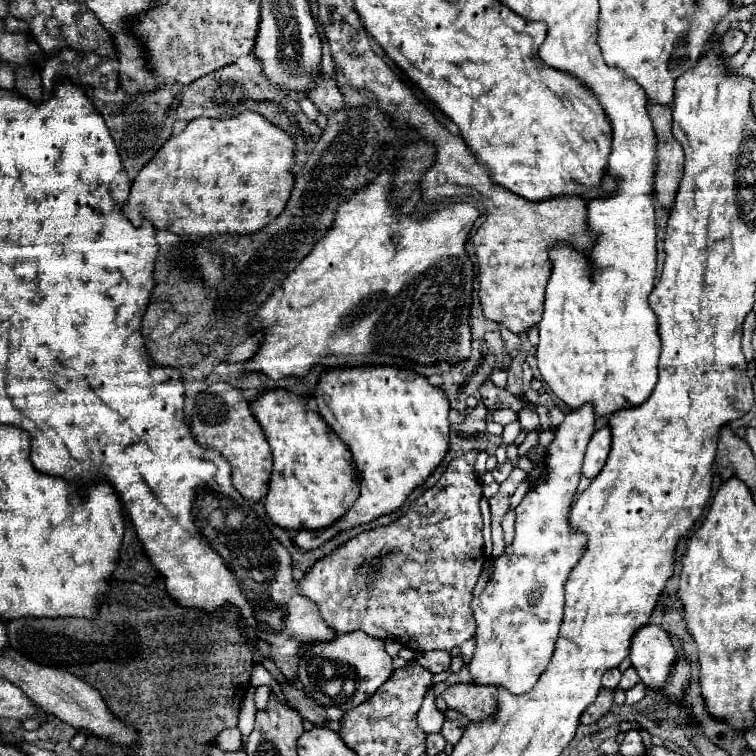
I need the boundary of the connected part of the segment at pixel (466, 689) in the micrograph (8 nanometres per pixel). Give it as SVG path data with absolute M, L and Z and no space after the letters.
M450 685L442 699L446 705L462 715L466 715L470 721L484 721L496 715L498 707L498 689L492 685Z

